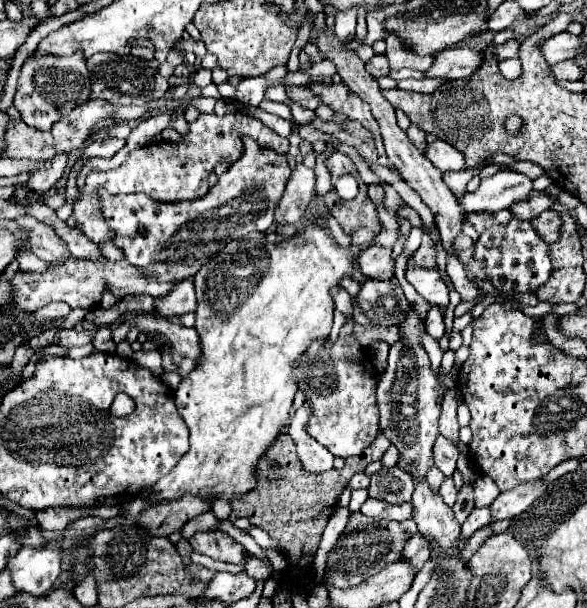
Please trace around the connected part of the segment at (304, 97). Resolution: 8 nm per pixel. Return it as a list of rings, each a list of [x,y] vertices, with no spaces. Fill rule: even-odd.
[[[287,86],[287,94],[289,94],[289,98],[300,104],[303,107],[306,107],[310,110],[316,110],[317,106],[321,104],[321,100],[317,98],[317,96],[313,96],[313,92],[311,90],[307,90],[305,86]]]

